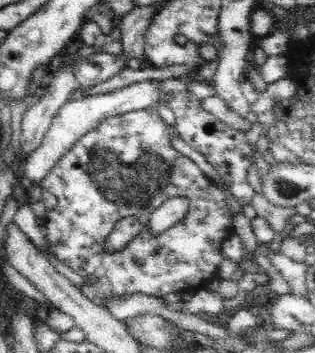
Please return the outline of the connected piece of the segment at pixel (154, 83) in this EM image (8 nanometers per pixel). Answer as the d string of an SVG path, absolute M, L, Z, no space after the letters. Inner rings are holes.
M153 79L141 81L131 84L120 89L115 89L112 92L97 94L92 96L84 96L82 99L68 100L56 112L52 118L48 131L42 140L42 143L32 153L26 155L24 163L24 173L26 179L32 184L38 184L50 173L50 170L58 159L72 147L74 143L88 131L92 131L98 127L109 117L154 107L156 101L160 99L160 82L161 80Z

